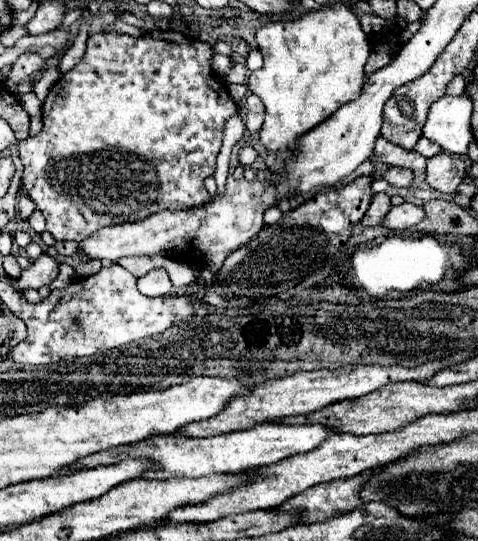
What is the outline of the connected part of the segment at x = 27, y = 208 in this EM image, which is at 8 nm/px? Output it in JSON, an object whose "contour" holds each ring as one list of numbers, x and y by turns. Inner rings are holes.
{"contour":[[20,188,20,204,18,204,18,210,20,210,20,214,22,214,22,218,30,218,30,214,34,212,34,202,30,200,30,196,26,194,26,190,22,190]]}

